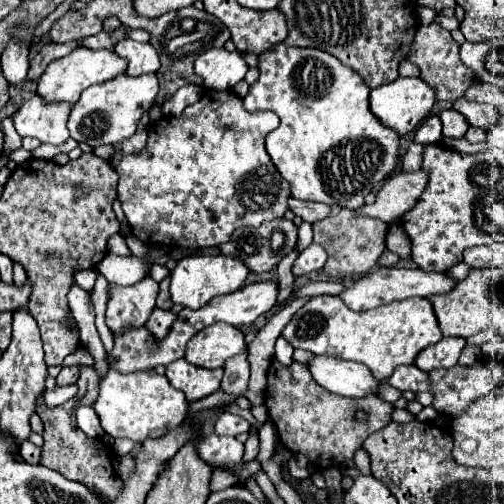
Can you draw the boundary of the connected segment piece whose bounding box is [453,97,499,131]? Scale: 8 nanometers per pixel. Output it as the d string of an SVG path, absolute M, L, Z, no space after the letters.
M461 97L455 101L453 109L457 109L461 115L465 115L469 125L473 125L473 127L483 127L483 129L491 131L497 125L499 113L495 107L491 107L487 103L471 103L471 101Z

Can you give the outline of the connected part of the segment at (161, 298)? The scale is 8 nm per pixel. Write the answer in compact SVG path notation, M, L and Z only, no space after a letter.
M169 275L159 283L157 307L159 307L159 309L171 309L171 307L173 307L173 301L171 301L171 295L169 295Z

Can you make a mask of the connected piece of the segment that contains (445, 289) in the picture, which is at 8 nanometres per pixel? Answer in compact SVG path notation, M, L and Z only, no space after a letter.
M377 267L371 273L359 277L353 285L349 285L347 291L341 293L341 299L353 309L353 311L365 311L379 307L383 303L401 301L409 297L431 297L431 295L445 295L457 285L457 279L453 279L447 273L435 273L435 271L421 271L421 269L399 269L399 267Z

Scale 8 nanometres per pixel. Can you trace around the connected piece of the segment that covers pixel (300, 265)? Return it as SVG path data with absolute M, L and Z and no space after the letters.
M311 243L307 249L301 251L301 255L297 257L295 265L293 265L293 275L295 277L301 277L301 275L309 275L313 271L319 271L323 269L327 261L327 255L325 255L325 249L317 243Z

